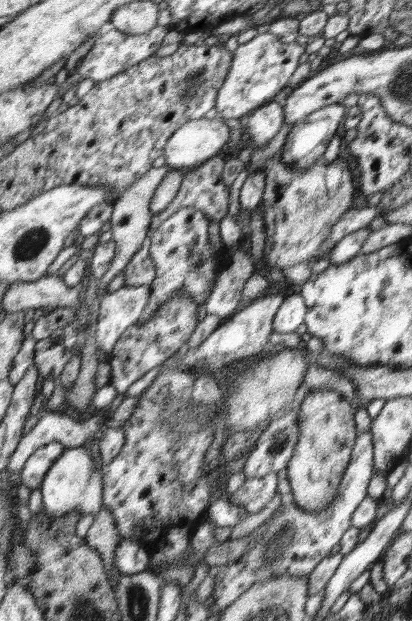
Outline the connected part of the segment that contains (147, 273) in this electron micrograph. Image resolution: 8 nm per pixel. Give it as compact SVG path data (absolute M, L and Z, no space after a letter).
M148 236L125 266L123 271L126 286L139 287L150 284L154 280L155 264L149 253L150 243L151 237Z

